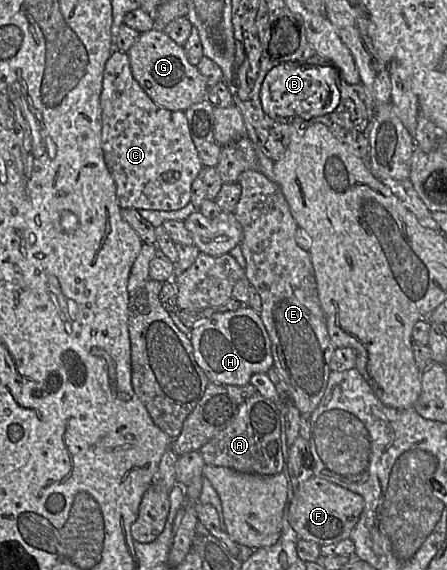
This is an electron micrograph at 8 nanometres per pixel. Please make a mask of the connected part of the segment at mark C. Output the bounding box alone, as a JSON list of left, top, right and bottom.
[101,51,203,211]

